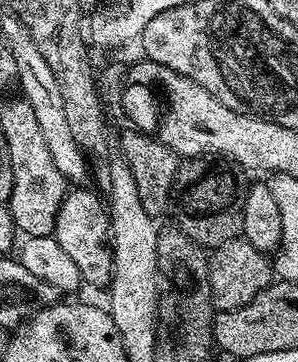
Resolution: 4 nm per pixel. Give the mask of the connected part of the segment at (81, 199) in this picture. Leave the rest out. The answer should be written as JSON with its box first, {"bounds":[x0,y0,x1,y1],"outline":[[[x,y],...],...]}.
{"bounds":[54,188,113,287],"outline":[[[72,188],[64,195],[64,203],[56,217],[54,236],[62,244],[66,256],[74,260],[81,279],[92,286],[107,287],[112,281],[113,251],[110,245],[109,211],[100,203],[101,195],[95,189]]]}

